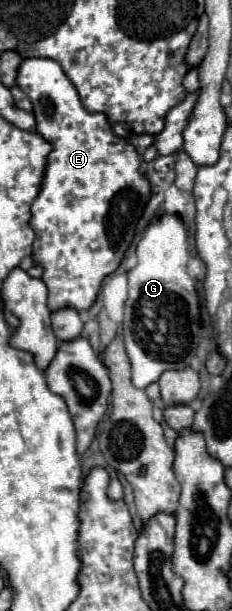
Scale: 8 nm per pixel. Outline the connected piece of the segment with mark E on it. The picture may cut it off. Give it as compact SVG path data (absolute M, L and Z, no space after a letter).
M30 57L18 69L18 87L30 97L34 117L38 119L38 135L44 137L52 149L46 155L46 169L40 193L32 203L30 227L36 237L32 243L32 261L42 267L42 281L48 287L48 309L58 311L70 307L74 311L88 311L96 301L100 283L114 273L130 247L140 215L150 201L150 181L142 171L142 161L136 147L112 133L112 123L102 113L88 113L78 97L76 87L64 75L60 65L52 59Z

